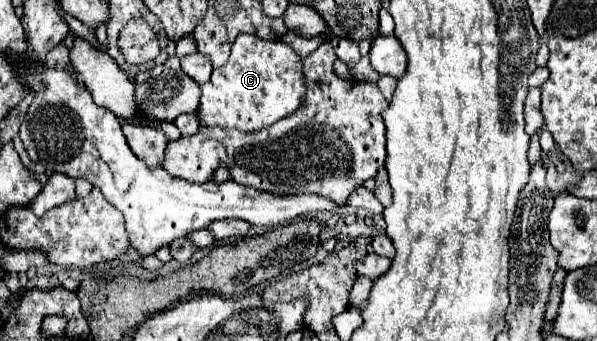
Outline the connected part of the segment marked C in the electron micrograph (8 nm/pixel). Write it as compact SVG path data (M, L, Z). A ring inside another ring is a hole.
M239 34L225 66L213 70L211 80L201 86L201 126L261 130L295 112L305 96L301 58L285 42L267 42L253 34Z

